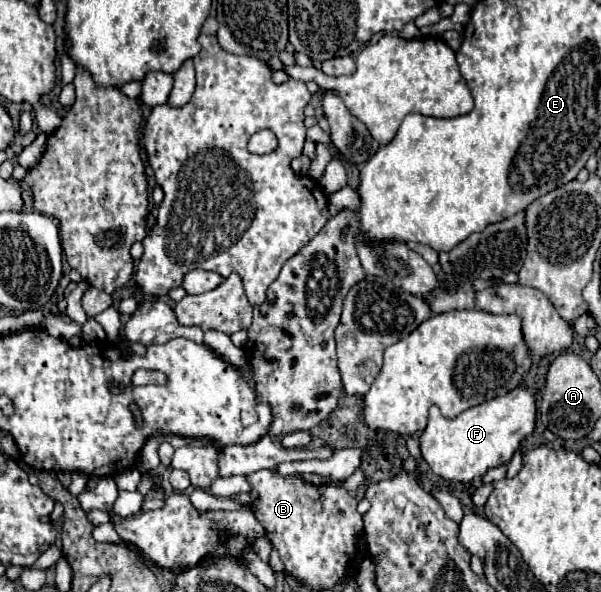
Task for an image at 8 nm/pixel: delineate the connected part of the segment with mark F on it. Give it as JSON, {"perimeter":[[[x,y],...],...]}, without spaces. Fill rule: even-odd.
{"perimeter":[[[515,387],[507,395],[471,407],[453,419],[445,419],[433,405],[429,409],[429,423],[419,437],[421,455],[435,475],[447,481],[471,483],[475,479],[481,479],[489,469],[507,465],[511,461],[519,445],[533,435],[535,415],[537,391],[529,387]]]}

